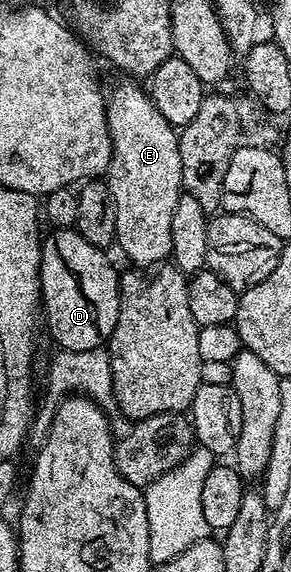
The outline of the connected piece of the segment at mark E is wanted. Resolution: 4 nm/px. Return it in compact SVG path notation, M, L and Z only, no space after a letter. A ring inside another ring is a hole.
M122 81L114 88L109 88L108 98L106 101L106 124L110 130L110 140L112 141L113 157L110 159L110 167L104 176L106 188L112 193L112 201L116 209L116 233L114 238L117 246L122 246L122 251L134 263L154 263L153 265L162 265L170 259L170 250L172 249L172 213L176 210L176 201L184 194L182 189L182 170L180 169L180 145L178 144L179 132L164 117L160 117L160 109L150 100L149 94L137 87L137 82Z

